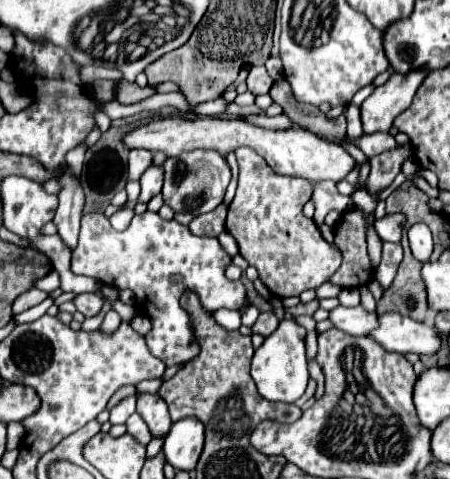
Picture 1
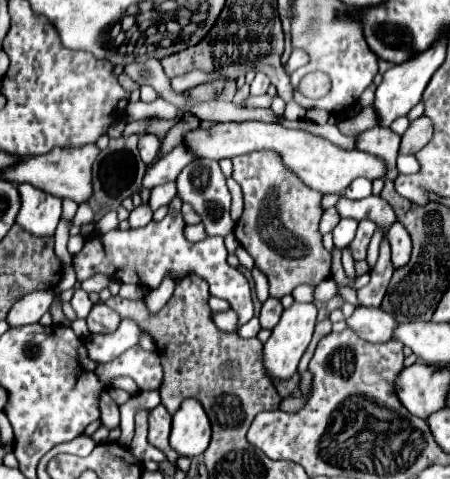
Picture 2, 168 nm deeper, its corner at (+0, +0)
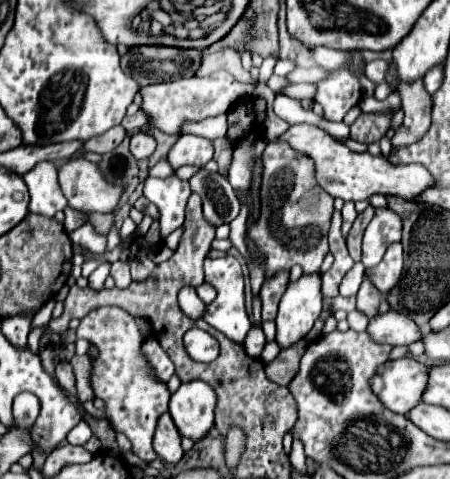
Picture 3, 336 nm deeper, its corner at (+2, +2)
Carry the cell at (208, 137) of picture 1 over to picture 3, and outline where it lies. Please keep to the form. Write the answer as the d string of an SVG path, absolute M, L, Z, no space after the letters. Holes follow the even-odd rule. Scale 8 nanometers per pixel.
M292 125L286 133L278 137L280 141L286 141L290 147L294 147L298 153L310 157L316 167L316 181L318 185L330 193L332 197L342 197L344 201L360 201L368 199L372 193L382 195L398 195L408 201L416 199L426 187L432 185L432 175L418 163L410 165L390 165L390 161L382 155L370 155L370 153L356 153L344 147L340 141L336 141L326 131L314 127L314 125Z

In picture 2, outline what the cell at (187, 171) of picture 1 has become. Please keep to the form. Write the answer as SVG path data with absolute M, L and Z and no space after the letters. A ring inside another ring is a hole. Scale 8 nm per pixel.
M198 159L196 163L190 163L184 167L184 171L176 179L178 183L178 195L184 203L192 203L196 213L202 217L202 225L206 229L206 235L228 235L234 229L234 221L230 217L230 191L226 187L226 177L220 171L218 161L212 159Z

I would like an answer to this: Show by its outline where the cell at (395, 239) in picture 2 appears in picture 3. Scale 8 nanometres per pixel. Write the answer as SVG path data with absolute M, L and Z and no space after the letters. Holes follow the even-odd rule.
M400 243L390 245L384 259L368 273L372 277L372 283L386 295L398 283L402 273L402 245Z

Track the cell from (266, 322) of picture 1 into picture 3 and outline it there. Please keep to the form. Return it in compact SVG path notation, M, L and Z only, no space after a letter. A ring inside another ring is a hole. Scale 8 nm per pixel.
M288 271L278 273L276 277L272 277L270 281L266 281L260 289L260 297L262 297L262 321L272 321L276 317L278 311L278 303L280 297L284 295L288 285Z

